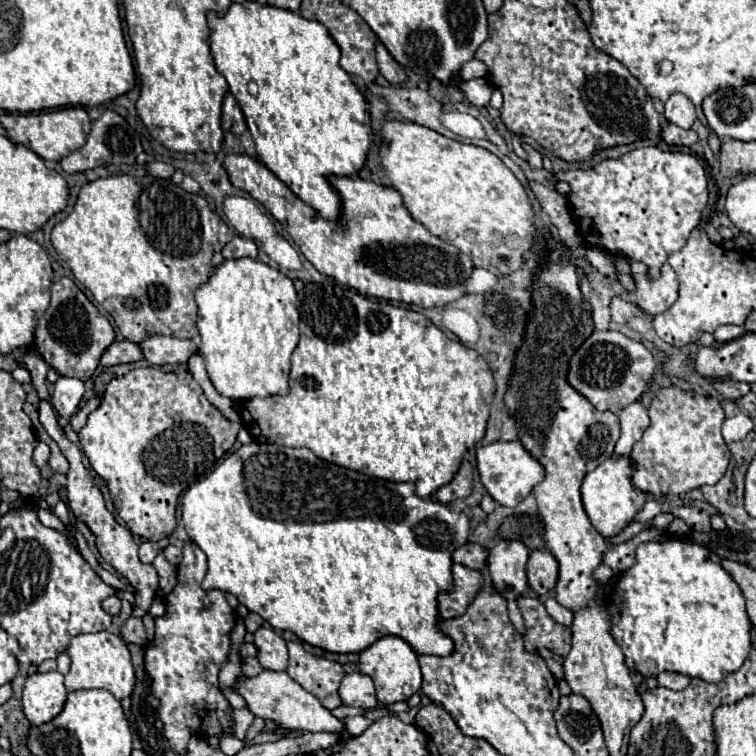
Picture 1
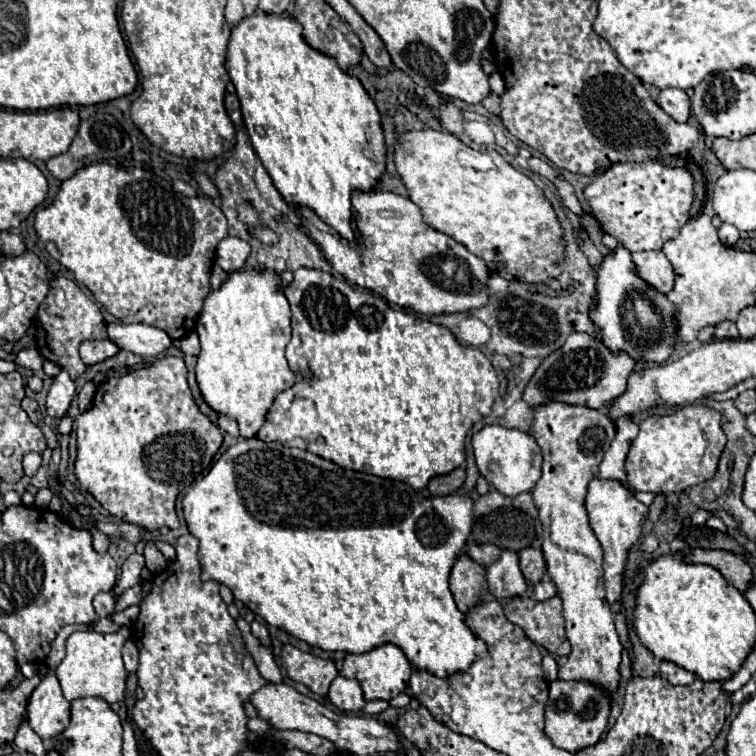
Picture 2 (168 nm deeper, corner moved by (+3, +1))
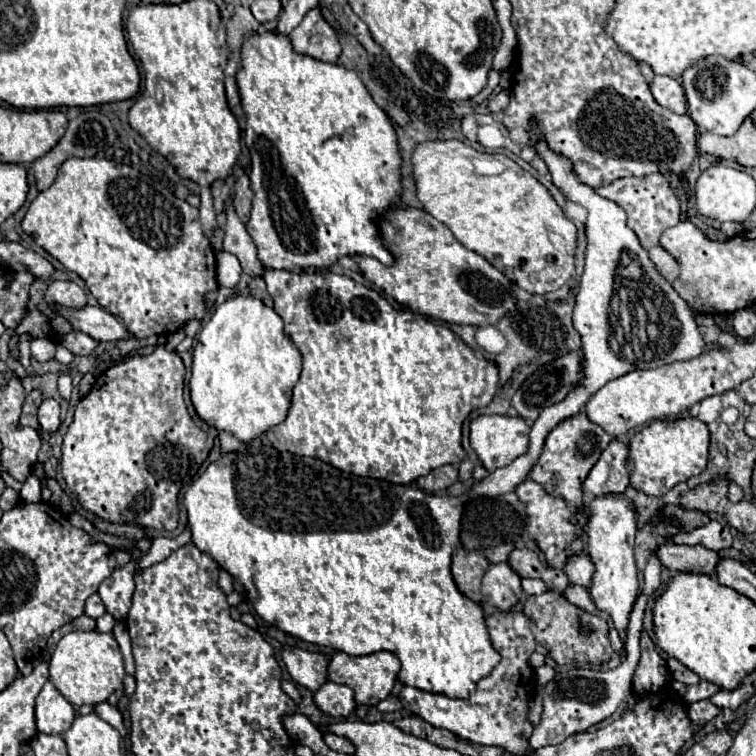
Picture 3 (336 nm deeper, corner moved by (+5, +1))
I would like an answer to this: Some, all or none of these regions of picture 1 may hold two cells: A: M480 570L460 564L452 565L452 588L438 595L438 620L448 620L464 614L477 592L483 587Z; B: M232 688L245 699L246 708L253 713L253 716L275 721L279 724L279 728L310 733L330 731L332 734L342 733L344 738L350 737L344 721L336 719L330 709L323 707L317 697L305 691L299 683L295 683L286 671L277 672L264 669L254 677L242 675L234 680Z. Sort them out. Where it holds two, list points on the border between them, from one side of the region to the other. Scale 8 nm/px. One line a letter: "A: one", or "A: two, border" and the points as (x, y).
A: one
B: one

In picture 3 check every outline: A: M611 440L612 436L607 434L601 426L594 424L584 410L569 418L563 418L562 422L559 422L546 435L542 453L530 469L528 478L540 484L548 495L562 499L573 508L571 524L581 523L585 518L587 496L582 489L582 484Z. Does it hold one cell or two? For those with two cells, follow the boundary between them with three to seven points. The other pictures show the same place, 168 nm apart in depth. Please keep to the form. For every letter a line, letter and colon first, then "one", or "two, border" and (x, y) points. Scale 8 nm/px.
A: one

